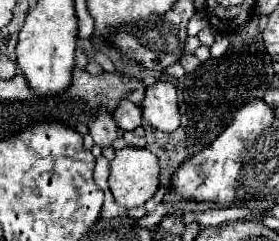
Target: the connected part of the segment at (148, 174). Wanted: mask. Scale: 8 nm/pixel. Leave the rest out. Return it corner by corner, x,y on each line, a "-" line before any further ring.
144,148
116,150
116,158
110,162
108,186
118,206
144,206
160,186
158,158

